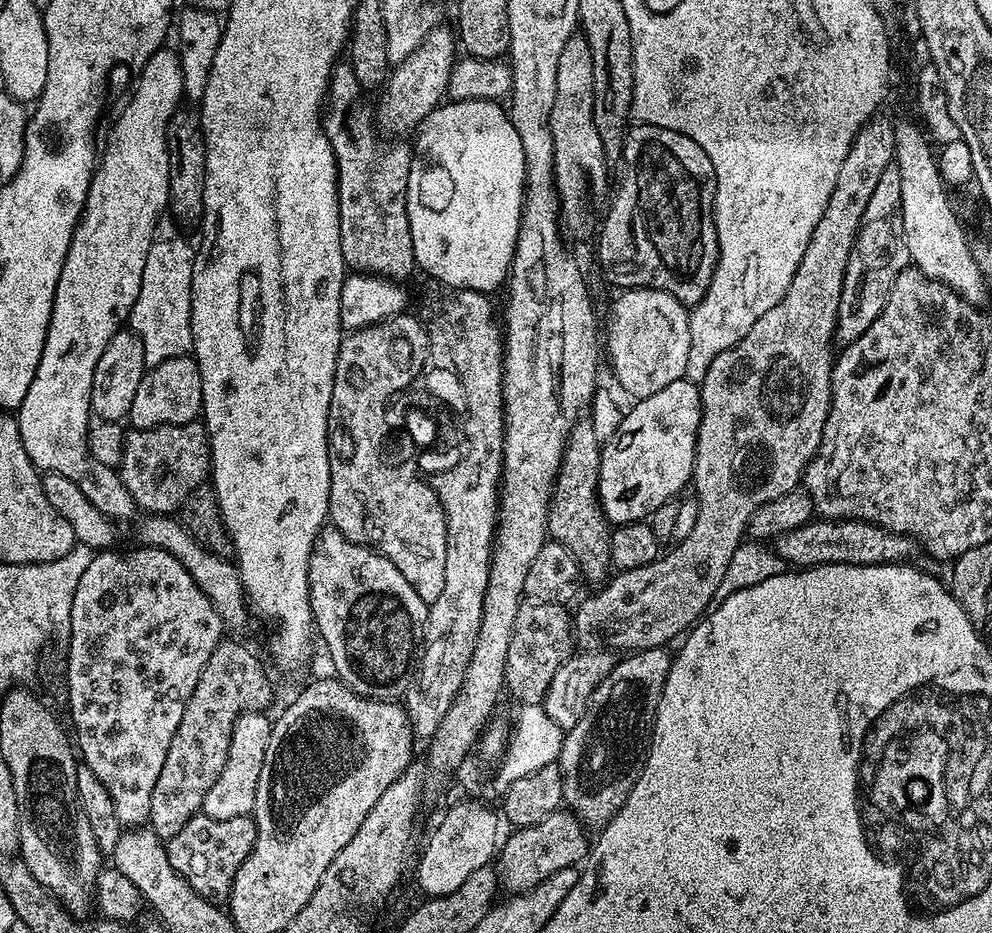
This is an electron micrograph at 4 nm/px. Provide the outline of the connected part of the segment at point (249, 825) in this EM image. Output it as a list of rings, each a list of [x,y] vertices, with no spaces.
[[[197,814],[166,842],[170,866],[180,873],[202,898],[213,902],[227,901],[232,893],[232,883],[252,847],[256,844],[256,821],[251,815],[238,818],[215,820],[203,814]]]

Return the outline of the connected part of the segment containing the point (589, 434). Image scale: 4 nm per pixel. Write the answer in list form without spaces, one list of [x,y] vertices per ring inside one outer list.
[[[581,418],[577,420],[576,424],[572,427],[572,433],[568,436],[568,441],[564,447],[564,453],[560,459],[560,469],[556,472],[556,479],[552,486],[552,494],[548,497],[548,534],[549,537],[555,543],[566,546],[566,550],[570,550],[572,557],[578,562],[580,567],[581,577],[585,581],[588,580],[600,580],[596,582],[604,582],[609,579],[610,569],[612,568],[612,555],[610,554],[610,538],[612,537],[612,528],[608,523],[608,519],[604,517],[604,510],[600,506],[600,449],[602,447],[601,442],[598,440],[597,436],[594,435],[594,426],[588,418]]]

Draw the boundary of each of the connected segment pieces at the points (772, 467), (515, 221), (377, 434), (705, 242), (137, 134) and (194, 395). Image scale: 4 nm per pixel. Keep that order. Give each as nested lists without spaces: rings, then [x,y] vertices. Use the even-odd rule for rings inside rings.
[[[877,114],[856,132],[842,162],[842,170],[838,170],[834,194],[830,194],[830,202],[826,202],[826,210],[822,210],[822,218],[818,218],[818,226],[814,226],[814,234],[810,234],[810,246],[806,246],[806,254],[802,254],[802,262],[798,262],[798,270],[794,270],[794,278],[786,294],[782,294],[782,302],[770,306],[770,310],[750,326],[746,338],[742,338],[739,344],[730,350],[722,350],[722,354],[710,362],[703,380],[699,381],[700,425],[690,481],[691,487],[696,487],[694,499],[698,504],[694,530],[675,545],[673,552],[665,551],[654,562],[629,572],[617,571],[607,583],[597,587],[600,589],[593,596],[584,601],[581,599],[575,605],[574,640],[581,649],[621,648],[621,653],[631,654],[647,648],[662,648],[671,645],[675,636],[683,637],[717,599],[716,591],[725,577],[726,566],[745,539],[744,531],[749,531],[758,509],[766,506],[766,502],[774,502],[774,498],[782,498],[782,494],[795,492],[801,487],[808,463],[822,442],[822,430],[832,405],[832,348],[846,262],[866,214],[870,194],[874,194],[883,172],[893,167],[895,129],[893,121]]]
[[[452,100],[441,103],[415,129],[416,144],[412,148],[410,162],[410,182],[408,183],[408,217],[410,218],[410,238],[414,238],[414,258],[417,269],[449,288],[469,288],[471,292],[492,294],[496,287],[503,285],[510,276],[512,259],[516,253],[516,239],[520,229],[520,214],[524,210],[524,151],[522,142],[512,125],[511,115],[500,109],[494,100]]]
[[[399,314],[390,317],[388,320],[383,320],[379,324],[370,324],[364,328],[357,328],[349,331],[341,339],[340,349],[338,350],[338,362],[336,363],[336,385],[330,398],[330,414],[328,415],[328,457],[330,458],[330,502],[328,503],[328,515],[331,527],[336,528],[342,534],[346,534],[346,538],[350,538],[350,542],[364,544],[368,548],[373,548],[376,552],[380,552],[386,558],[390,558],[390,562],[394,562],[394,566],[398,566],[398,570],[402,570],[402,578],[406,578],[406,582],[410,582],[410,586],[414,586],[414,590],[418,590],[418,594],[422,597],[424,603],[430,605],[438,598],[438,594],[442,594],[442,586],[446,583],[446,518],[444,517],[444,511],[438,502],[436,492],[432,488],[431,483],[424,481],[423,484],[420,478],[414,478],[410,482],[399,483],[396,476],[392,476],[392,472],[388,472],[382,455],[386,439],[384,418],[390,408],[388,399],[391,396],[398,395],[403,388],[410,387],[412,379],[415,376],[417,379],[423,373],[424,364],[428,361],[428,329],[421,321],[419,324],[414,317],[406,315]]]
[[[637,123],[627,129],[624,137],[623,164],[620,185],[616,193],[615,188],[611,193],[612,205],[598,228],[600,241],[596,244],[596,256],[605,278],[620,290],[653,288],[678,298],[685,306],[699,304],[710,286],[718,258],[718,238],[712,217],[716,175],[710,158],[706,158],[706,150],[694,138],[686,138],[686,134]]]
[[[165,46],[160,51],[154,53],[145,64],[139,69],[138,79],[135,81],[134,89],[136,93],[132,96],[132,101],[120,112],[120,117],[112,124],[112,129],[108,132],[108,141],[103,141],[102,155],[98,160],[98,167],[92,173],[92,181],[88,187],[88,197],[84,203],[84,212],[80,215],[80,220],[76,223],[76,229],[72,232],[70,250],[66,254],[66,262],[62,262],[62,274],[58,278],[58,286],[54,290],[54,306],[52,307],[52,317],[46,330],[46,342],[42,350],[42,358],[38,362],[38,370],[34,374],[34,382],[30,382],[30,390],[26,390],[26,398],[22,398],[16,424],[20,428],[22,446],[26,446],[26,454],[32,459],[33,464],[41,473],[57,472],[66,478],[70,478],[90,498],[90,502],[102,514],[113,522],[128,520],[138,512],[136,504],[132,500],[132,495],[126,490],[122,482],[119,471],[110,466],[102,466],[92,456],[92,451],[88,449],[88,429],[93,423],[92,403],[90,402],[90,386],[94,382],[94,366],[98,366],[98,358],[102,358],[102,350],[110,346],[110,338],[118,334],[129,323],[132,315],[134,302],[138,302],[138,290],[142,290],[142,270],[146,270],[146,254],[150,250],[154,237],[157,235],[156,223],[160,220],[160,215],[165,215],[168,207],[168,191],[170,190],[170,158],[168,157],[168,123],[170,118],[181,107],[180,100],[185,99],[183,88],[183,67],[180,65],[179,55],[171,47]]]
[[[191,355],[166,358],[166,362],[151,365],[145,371],[142,382],[138,382],[134,402],[130,402],[126,420],[136,430],[161,428],[167,424],[191,424],[201,415],[203,407],[202,374],[195,359]]]

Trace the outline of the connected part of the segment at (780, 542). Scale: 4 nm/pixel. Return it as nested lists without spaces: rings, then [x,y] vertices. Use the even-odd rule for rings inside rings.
[[[813,518],[786,534],[775,537],[774,552],[785,565],[797,569],[817,564],[902,564],[918,552],[913,536],[886,530],[865,520],[826,520]]]

